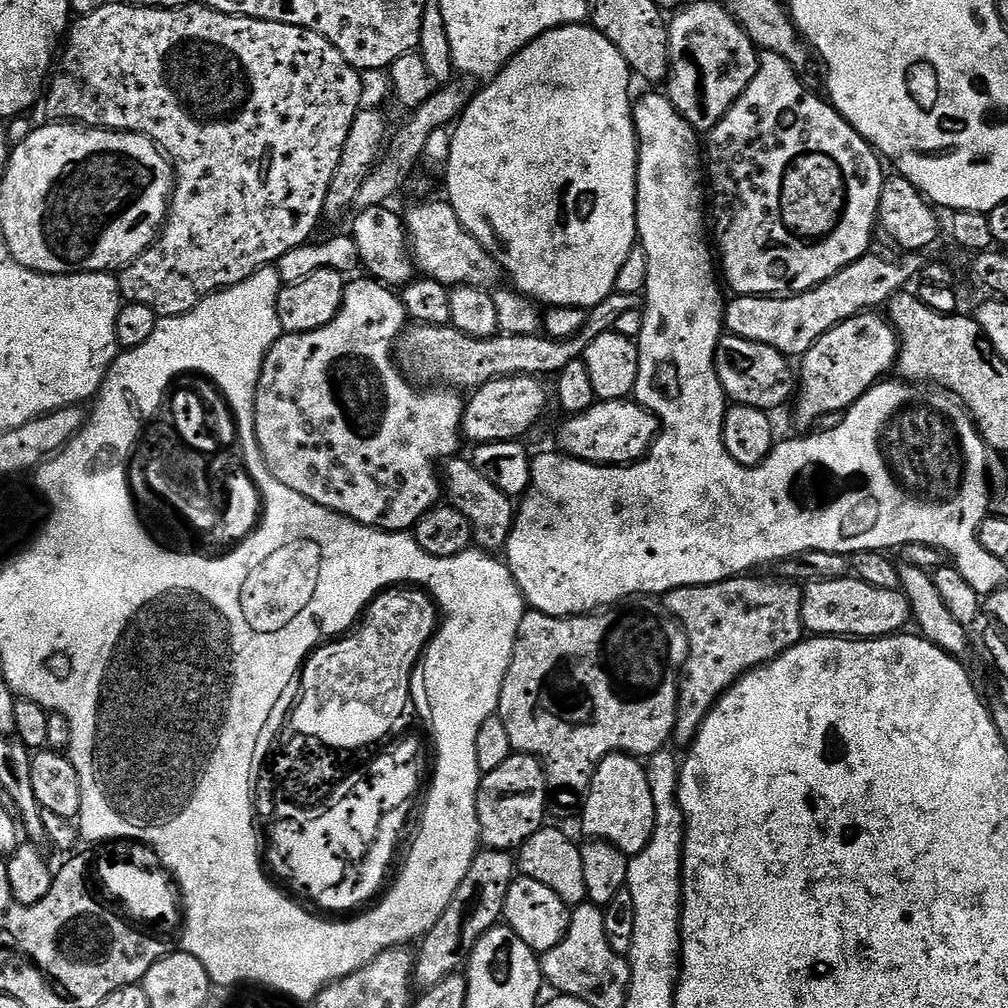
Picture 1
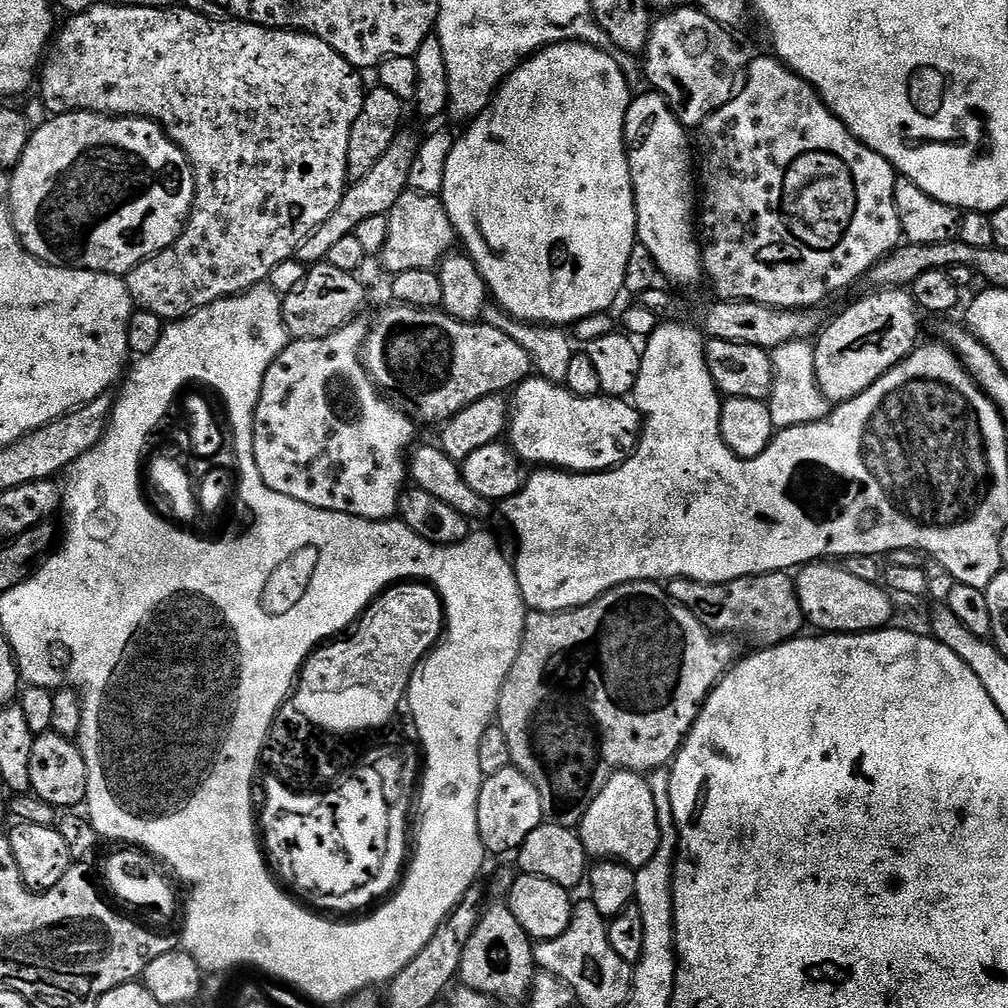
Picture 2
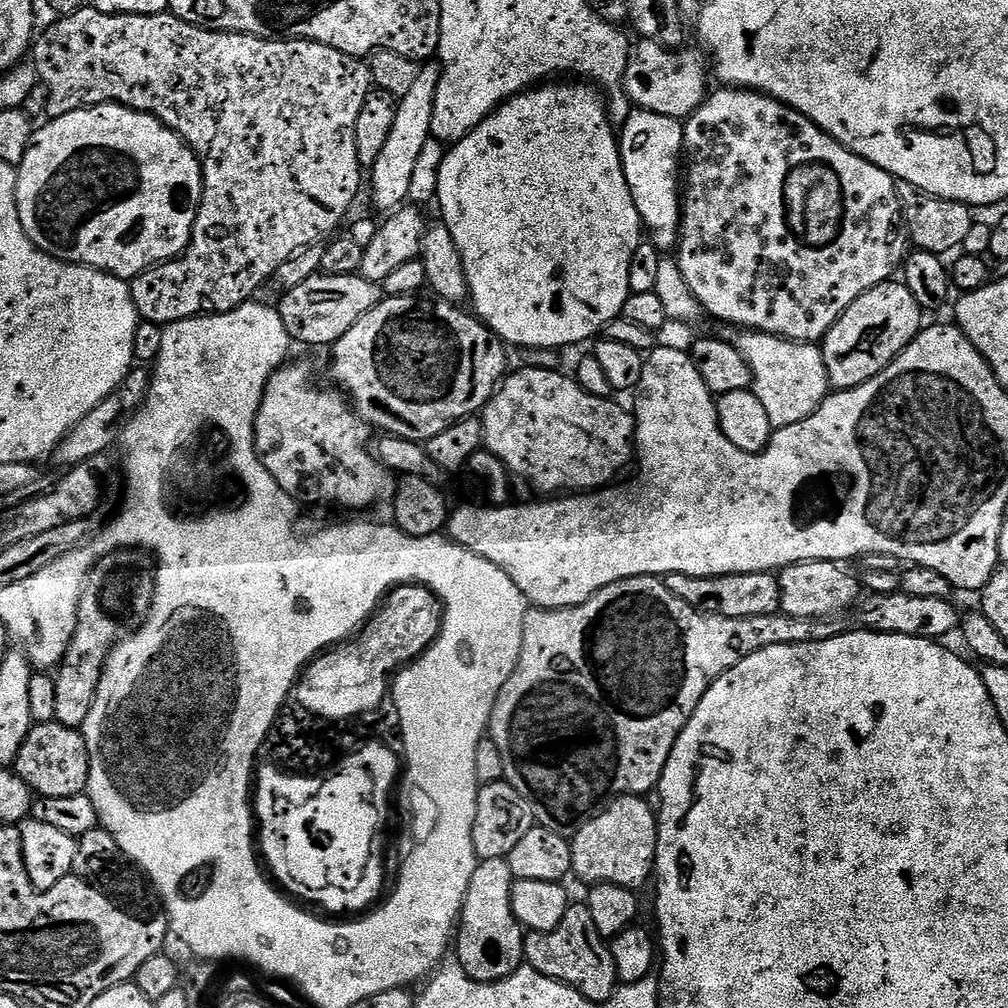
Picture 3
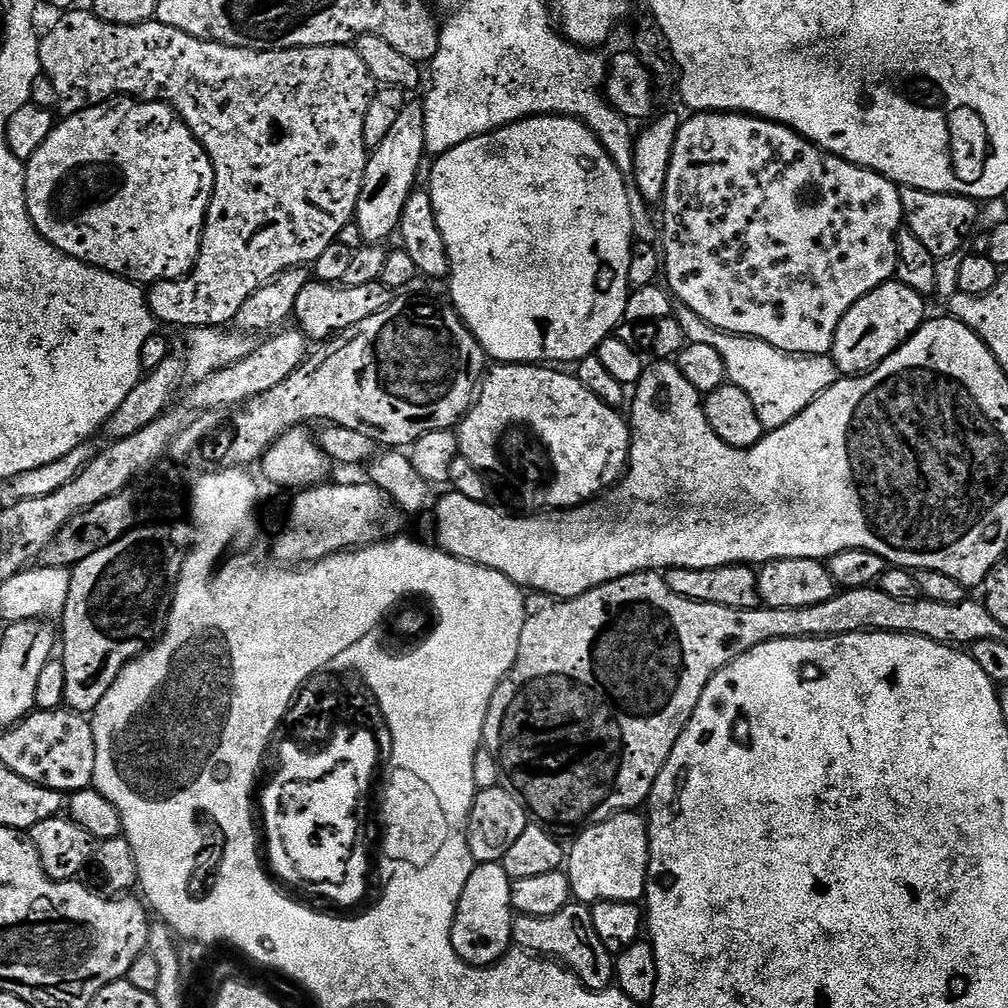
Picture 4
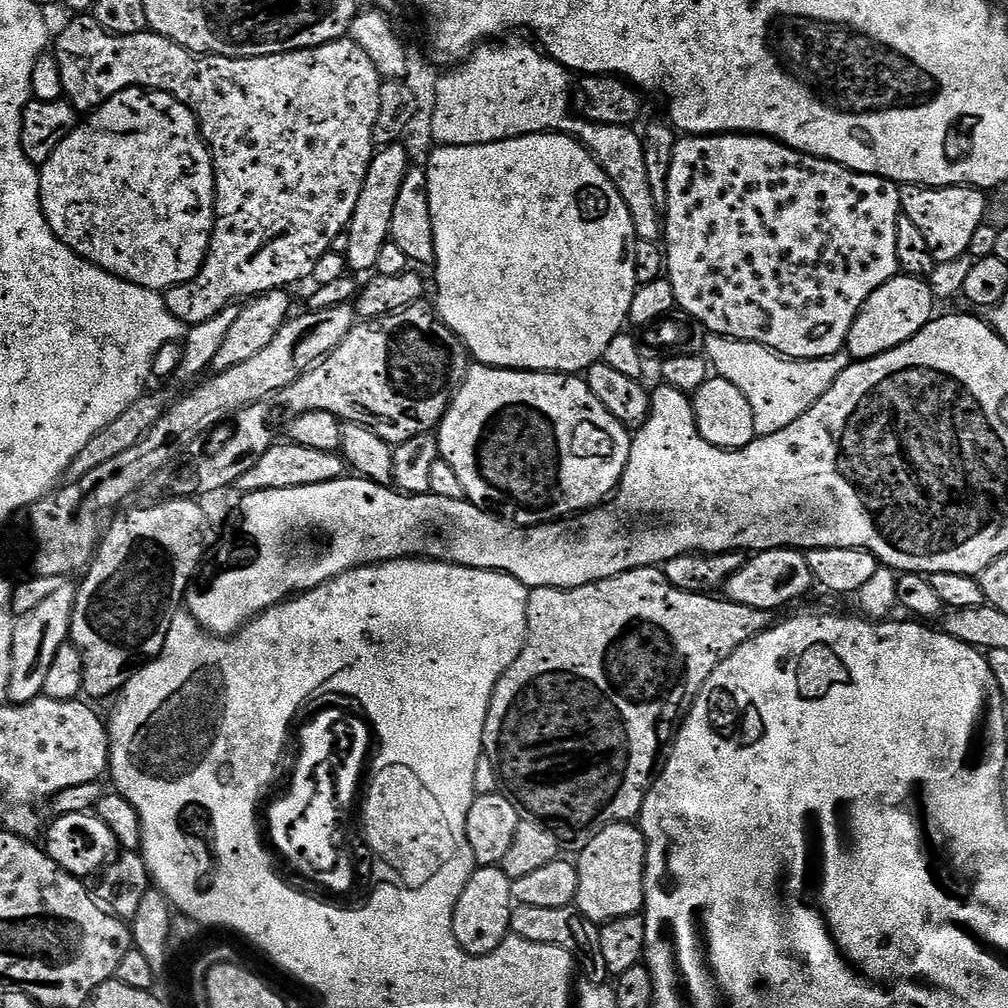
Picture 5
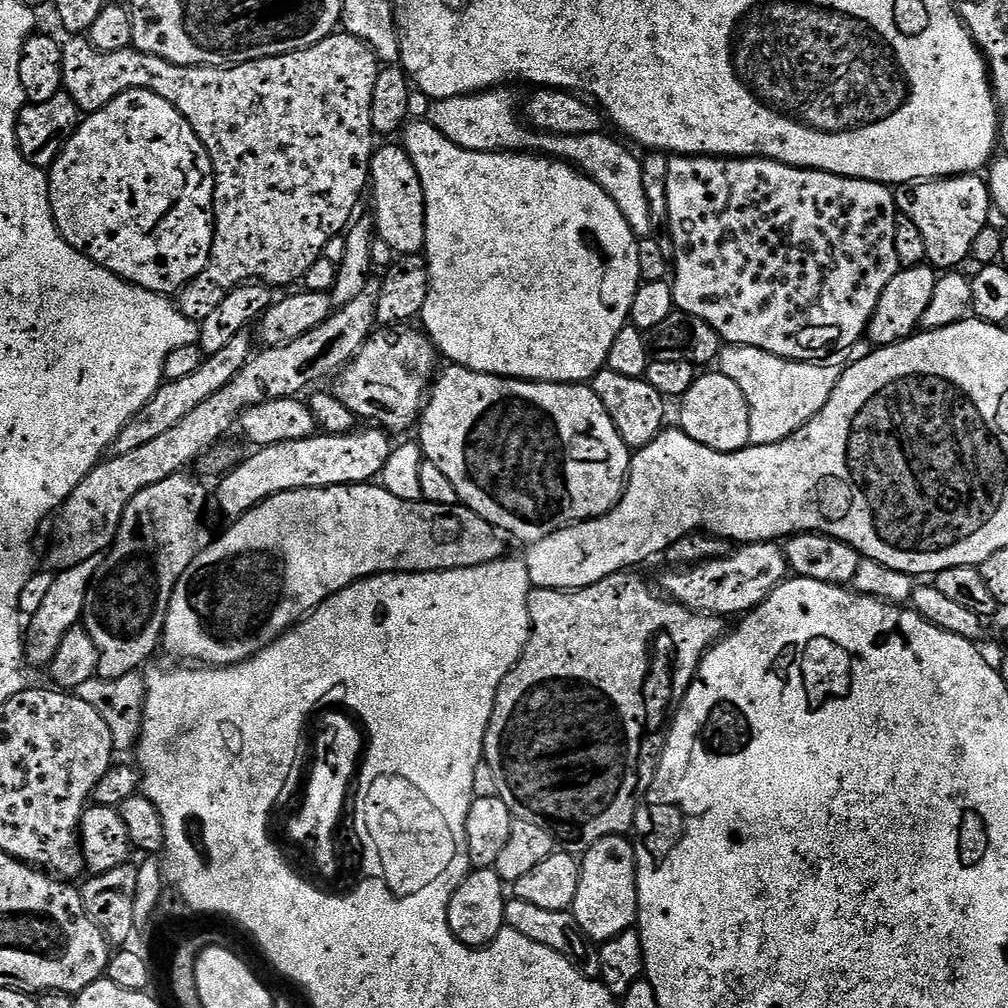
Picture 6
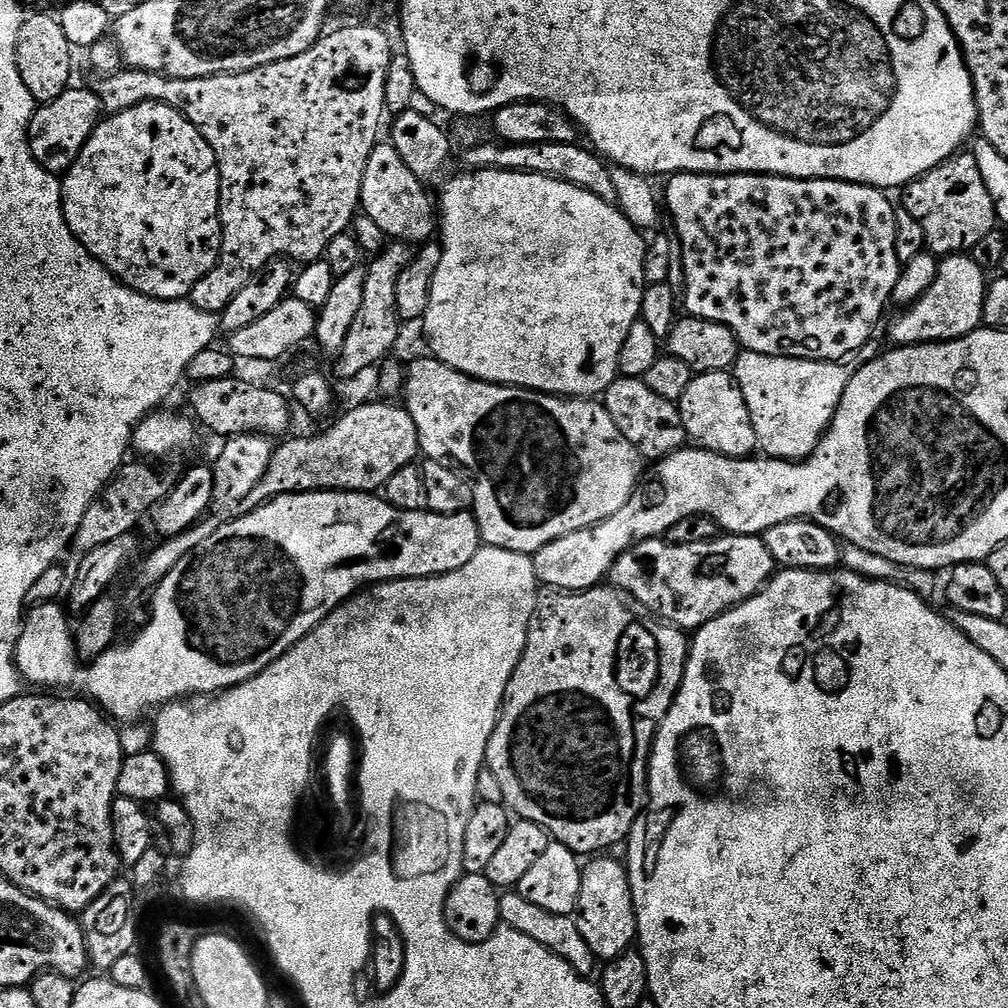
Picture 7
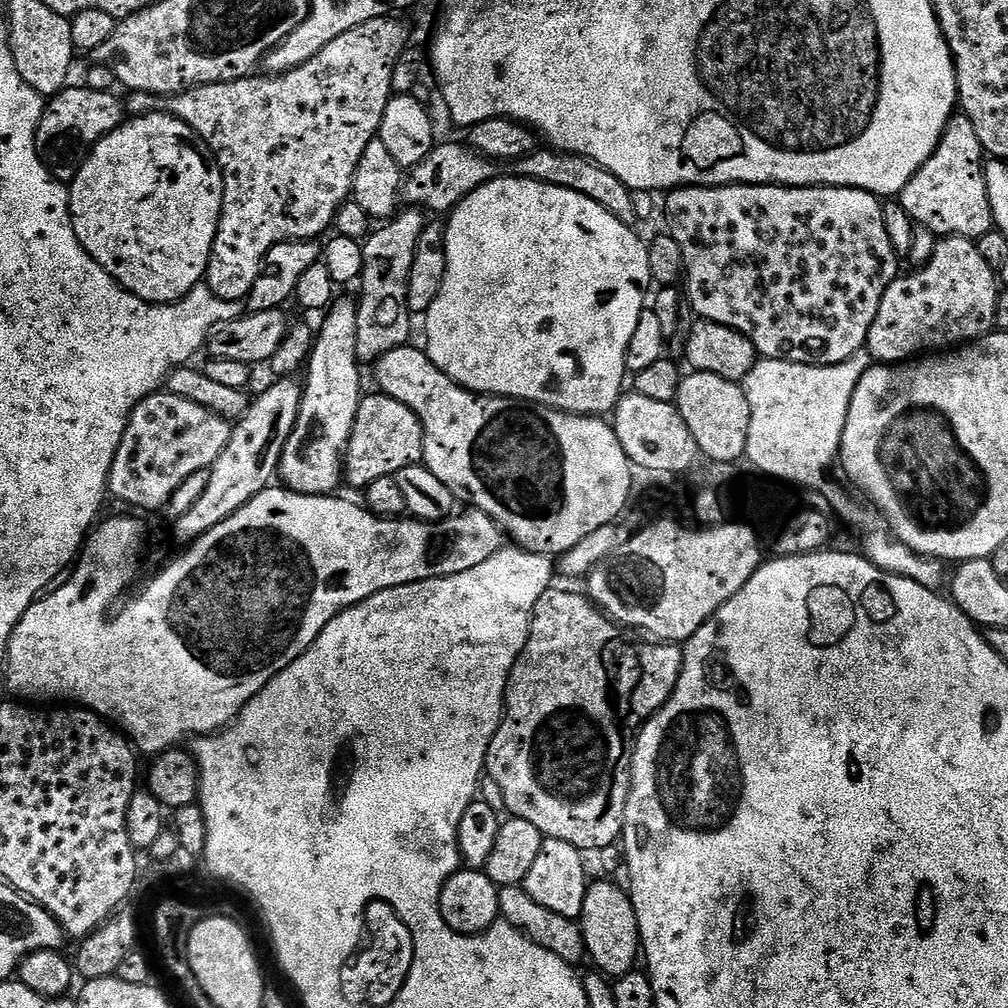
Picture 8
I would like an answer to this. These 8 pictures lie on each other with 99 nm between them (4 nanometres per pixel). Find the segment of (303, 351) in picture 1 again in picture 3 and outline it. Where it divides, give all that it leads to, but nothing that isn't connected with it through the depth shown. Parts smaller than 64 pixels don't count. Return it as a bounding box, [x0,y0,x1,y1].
[256,363,390,508]

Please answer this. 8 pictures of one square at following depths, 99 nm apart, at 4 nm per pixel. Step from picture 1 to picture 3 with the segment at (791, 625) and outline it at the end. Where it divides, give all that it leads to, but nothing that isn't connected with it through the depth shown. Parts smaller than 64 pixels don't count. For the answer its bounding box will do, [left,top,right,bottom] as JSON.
[663,572,781,620]

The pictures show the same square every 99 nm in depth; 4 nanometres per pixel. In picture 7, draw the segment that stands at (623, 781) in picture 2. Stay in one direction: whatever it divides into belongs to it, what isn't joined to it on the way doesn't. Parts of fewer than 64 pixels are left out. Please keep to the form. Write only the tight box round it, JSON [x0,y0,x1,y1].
[576,854,638,962]

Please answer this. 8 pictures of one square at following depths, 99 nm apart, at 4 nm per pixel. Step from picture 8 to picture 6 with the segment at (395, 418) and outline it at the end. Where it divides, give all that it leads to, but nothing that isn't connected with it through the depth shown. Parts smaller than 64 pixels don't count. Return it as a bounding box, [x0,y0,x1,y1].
[214,426,394,522]

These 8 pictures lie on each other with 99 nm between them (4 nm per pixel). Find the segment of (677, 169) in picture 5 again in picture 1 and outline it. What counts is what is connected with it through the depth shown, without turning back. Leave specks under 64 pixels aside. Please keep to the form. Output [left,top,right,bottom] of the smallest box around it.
[706,51,886,296]

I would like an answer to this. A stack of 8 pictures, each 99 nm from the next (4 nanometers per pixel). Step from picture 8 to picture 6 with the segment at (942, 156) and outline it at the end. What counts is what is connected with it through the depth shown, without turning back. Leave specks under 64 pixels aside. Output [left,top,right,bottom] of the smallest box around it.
[894,175,994,270]

